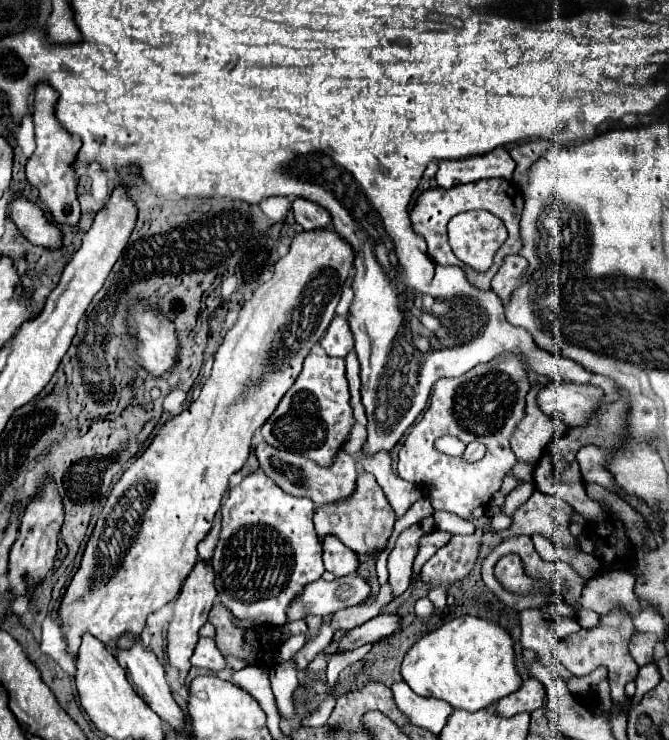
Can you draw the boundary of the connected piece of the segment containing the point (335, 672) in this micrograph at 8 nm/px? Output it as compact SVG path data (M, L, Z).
M368 643L345 654L329 656L327 665L327 688L333 688L336 685L339 674L345 667L362 660L371 651L372 647L373 644Z

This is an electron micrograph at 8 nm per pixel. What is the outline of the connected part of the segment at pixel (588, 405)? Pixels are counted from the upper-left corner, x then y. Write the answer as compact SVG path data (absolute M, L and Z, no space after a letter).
M549 382L537 396L539 408L565 426L583 426L595 416L603 390L593 384Z

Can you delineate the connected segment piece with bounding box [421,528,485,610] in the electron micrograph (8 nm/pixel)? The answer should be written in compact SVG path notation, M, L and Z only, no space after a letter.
M477 528L469 536L451 536L451 540L441 546L433 558L429 558L421 570L421 578L429 584L427 598L437 610L445 608L447 588L457 580L465 578L479 556L481 540L485 536L483 528Z

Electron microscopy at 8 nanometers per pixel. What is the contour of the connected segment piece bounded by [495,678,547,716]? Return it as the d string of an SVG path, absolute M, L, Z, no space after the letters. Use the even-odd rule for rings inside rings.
M527 678L517 692L499 700L495 710L501 716L515 716L519 712L533 712L545 702L545 698L547 698L547 694L545 694L543 684L539 684L539 680L535 680L535 678Z

